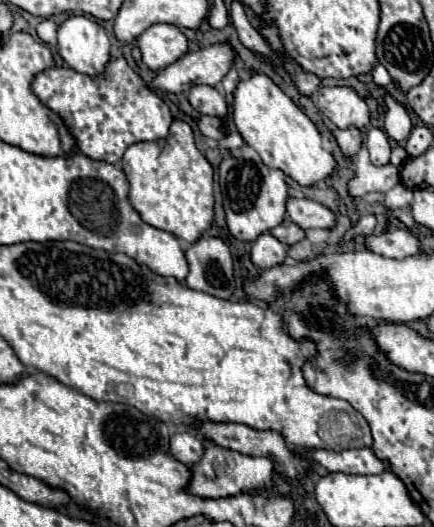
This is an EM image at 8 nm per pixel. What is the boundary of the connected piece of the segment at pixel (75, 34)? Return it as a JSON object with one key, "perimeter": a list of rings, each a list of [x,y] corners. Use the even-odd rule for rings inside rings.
{"perimeter":[[[70,16],[58,26],[58,52],[72,70],[88,76],[102,76],[112,58],[106,30],[86,16]]]}

